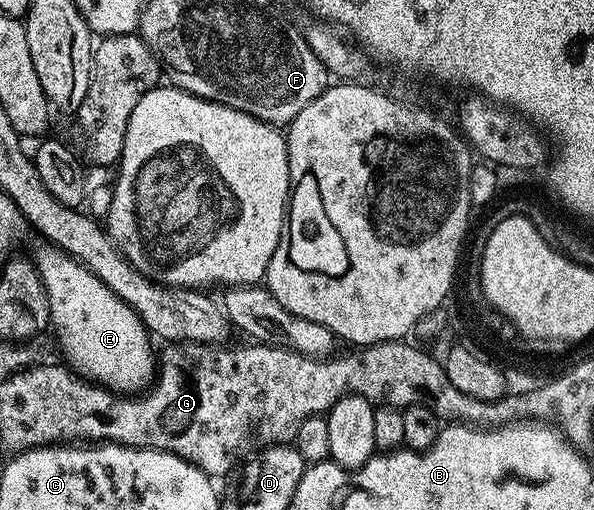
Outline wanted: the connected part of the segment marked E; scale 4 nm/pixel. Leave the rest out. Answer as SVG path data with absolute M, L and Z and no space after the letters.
M44 245L34 262L48 290L51 326L60 334L67 366L115 390L143 392L158 374L158 355L152 352L154 339L139 313L115 295L88 264L55 245Z

